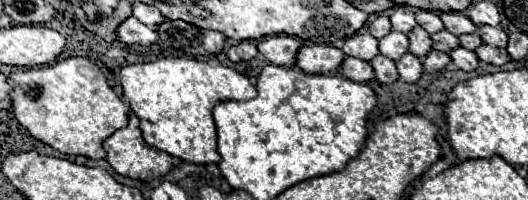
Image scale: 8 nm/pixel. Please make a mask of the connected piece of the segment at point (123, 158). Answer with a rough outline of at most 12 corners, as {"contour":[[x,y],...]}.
{"contour":[[129,117],[105,143],[109,165],[129,179],[161,179],[173,157],[149,147]]}

